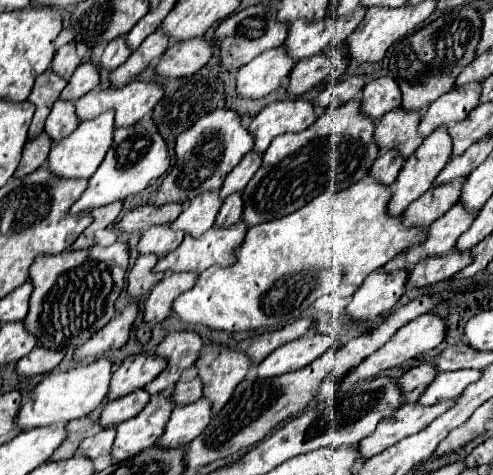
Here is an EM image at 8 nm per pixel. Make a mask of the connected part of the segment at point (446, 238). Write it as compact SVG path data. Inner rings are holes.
M456 203L448 213L444 213L440 219L436 219L436 223L430 225L428 237L420 247L412 247L408 255L400 255L400 259L394 259L392 263L388 263L384 271L392 273L402 269L412 269L422 259L442 257L452 253L458 237L472 225L472 221L474 221L474 215L464 215L464 211L460 211L460 203Z

